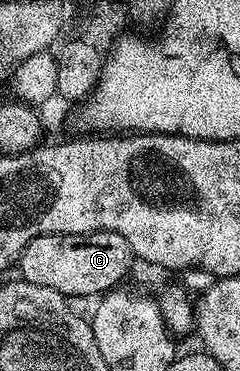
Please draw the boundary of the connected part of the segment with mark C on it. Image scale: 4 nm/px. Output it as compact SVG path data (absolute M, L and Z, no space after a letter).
M85 232L75 236L37 236L24 246L16 261L21 279L48 286L67 298L94 296L117 289L130 268L132 253L128 242L115 232Z

